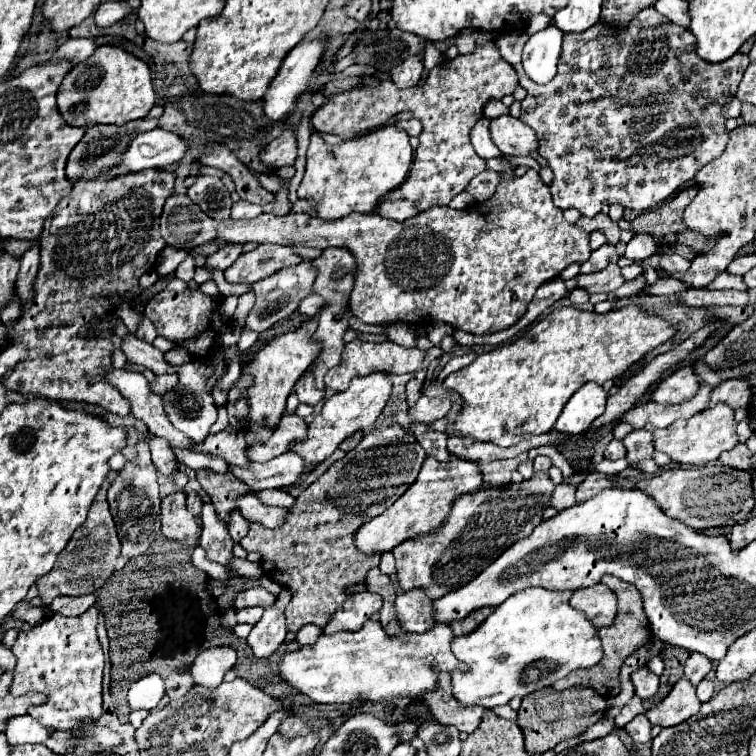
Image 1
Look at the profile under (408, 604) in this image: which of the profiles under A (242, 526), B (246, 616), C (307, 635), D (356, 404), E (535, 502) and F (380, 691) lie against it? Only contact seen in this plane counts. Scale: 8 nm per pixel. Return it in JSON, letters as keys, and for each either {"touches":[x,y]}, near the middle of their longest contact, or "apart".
{"A":"apart","B":"apart","C":"apart","D":"apart","E":{"touches":[423,591]},"F":{"touches":[418,632]}}

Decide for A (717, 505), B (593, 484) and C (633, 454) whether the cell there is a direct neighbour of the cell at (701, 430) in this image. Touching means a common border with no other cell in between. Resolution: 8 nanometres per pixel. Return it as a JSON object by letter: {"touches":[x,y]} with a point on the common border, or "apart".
{"A":{"touches":[704,465]},"B":"apart","C":{"touches":[653,438]}}

